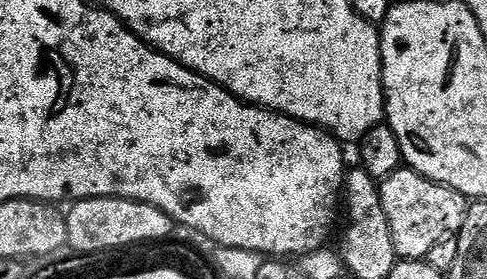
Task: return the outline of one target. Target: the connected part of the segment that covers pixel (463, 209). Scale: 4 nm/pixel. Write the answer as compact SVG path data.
M410 169L395 171L379 183L381 206L385 208L385 221L389 221L389 233L393 233L393 249L400 260L426 260L435 245L451 236L458 236L465 225L469 200L445 185L426 179Z

